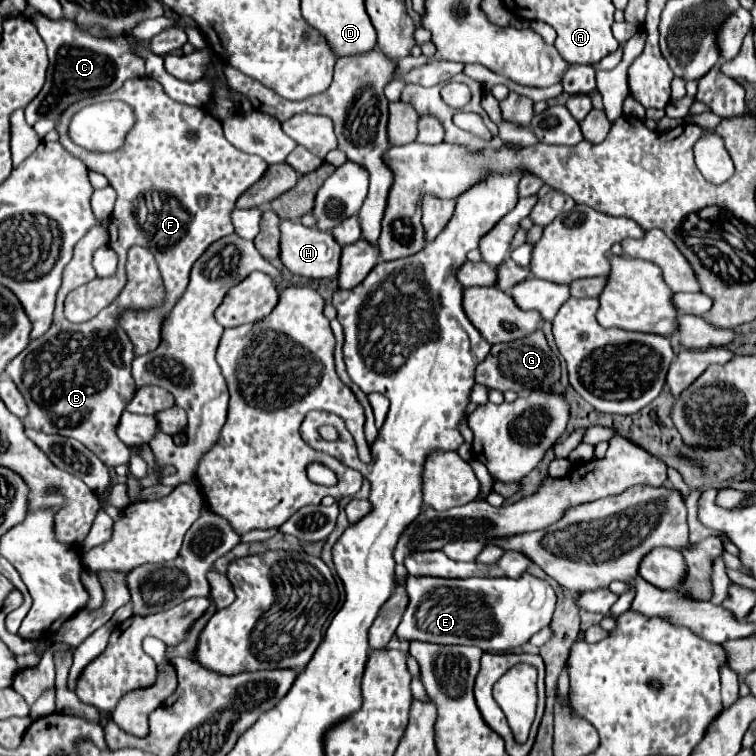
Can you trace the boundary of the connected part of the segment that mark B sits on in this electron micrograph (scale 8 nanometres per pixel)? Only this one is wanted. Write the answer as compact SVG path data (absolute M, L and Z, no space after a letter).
M95 226L75 246L75 254L63 270L63 286L57 294L57 308L51 328L39 340L31 340L29 346L9 362L7 374L23 394L29 414L23 420L25 428L35 428L47 434L61 434L83 442L97 458L107 466L129 466L131 450L117 438L117 424L135 394L135 380L131 376L131 362L135 358L133 344L127 340L123 328L119 328L119 314L123 310L151 310L165 300L163 280L155 262L155 256L143 248L133 246L127 258L127 286L121 296L93 320L85 324L71 324L63 314L65 296L95 278L91 266L93 252L107 240L107 228Z

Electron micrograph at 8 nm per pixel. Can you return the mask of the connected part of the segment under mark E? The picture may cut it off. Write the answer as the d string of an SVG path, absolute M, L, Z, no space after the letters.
M523 574L517 580L511 578L463 578L463 580L445 580L445 578L413 578L405 582L409 604L403 612L403 620L397 628L397 638L411 642L431 642L431 644L467 644L477 646L483 652L507 652L515 646L525 644L533 634L545 628L552 620L557 597L553 588L531 574Z

